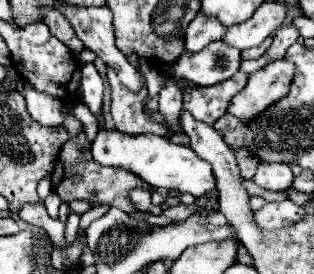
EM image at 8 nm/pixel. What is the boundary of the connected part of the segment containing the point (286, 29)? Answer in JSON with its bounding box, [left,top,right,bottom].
[240,25,298,73]

